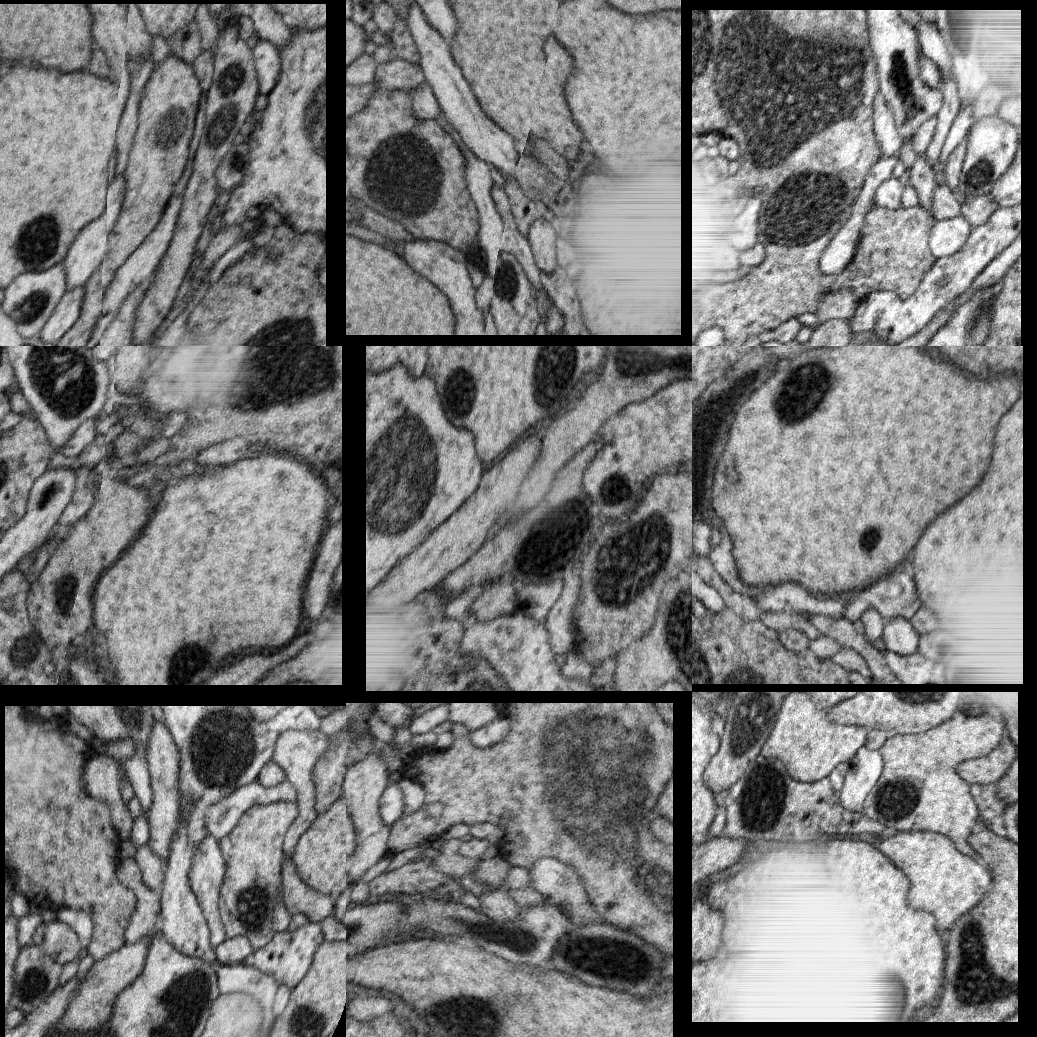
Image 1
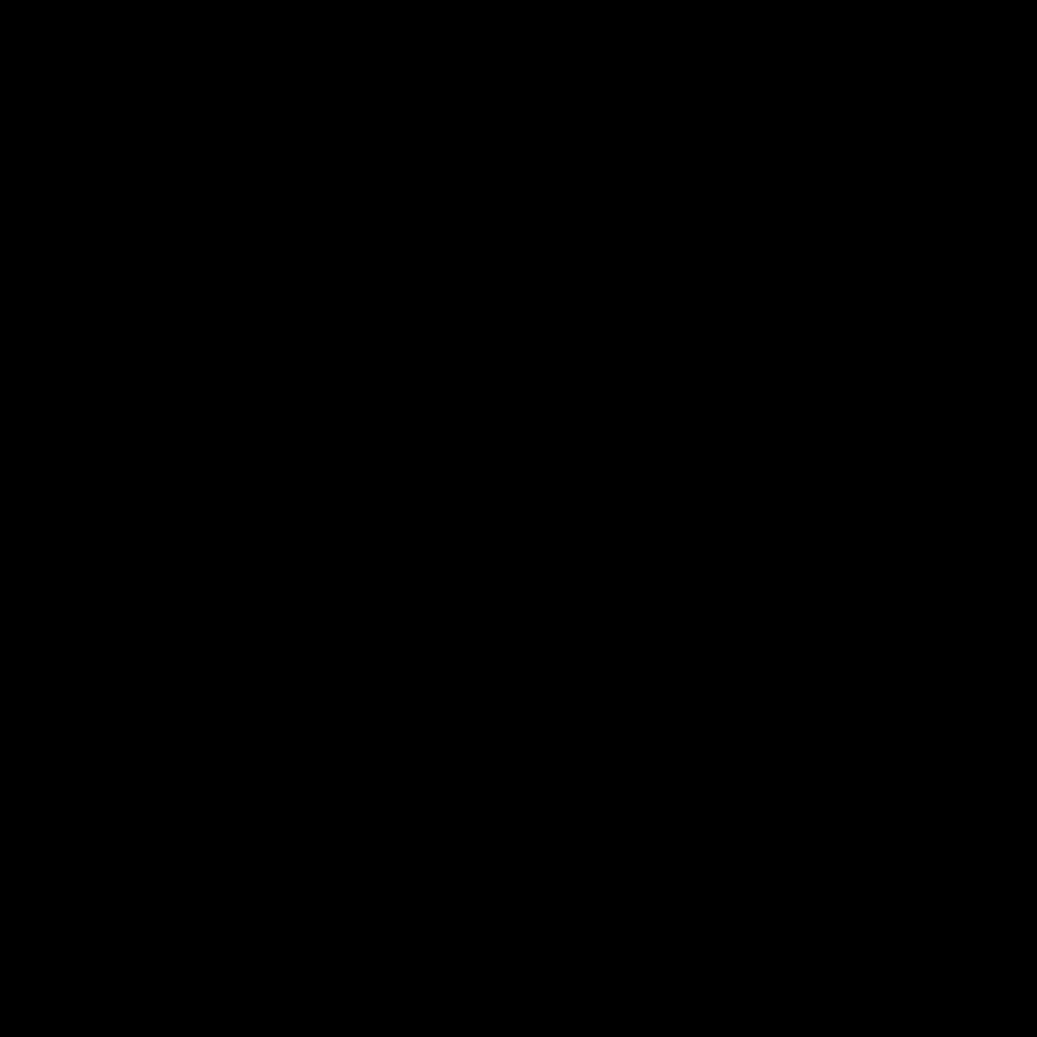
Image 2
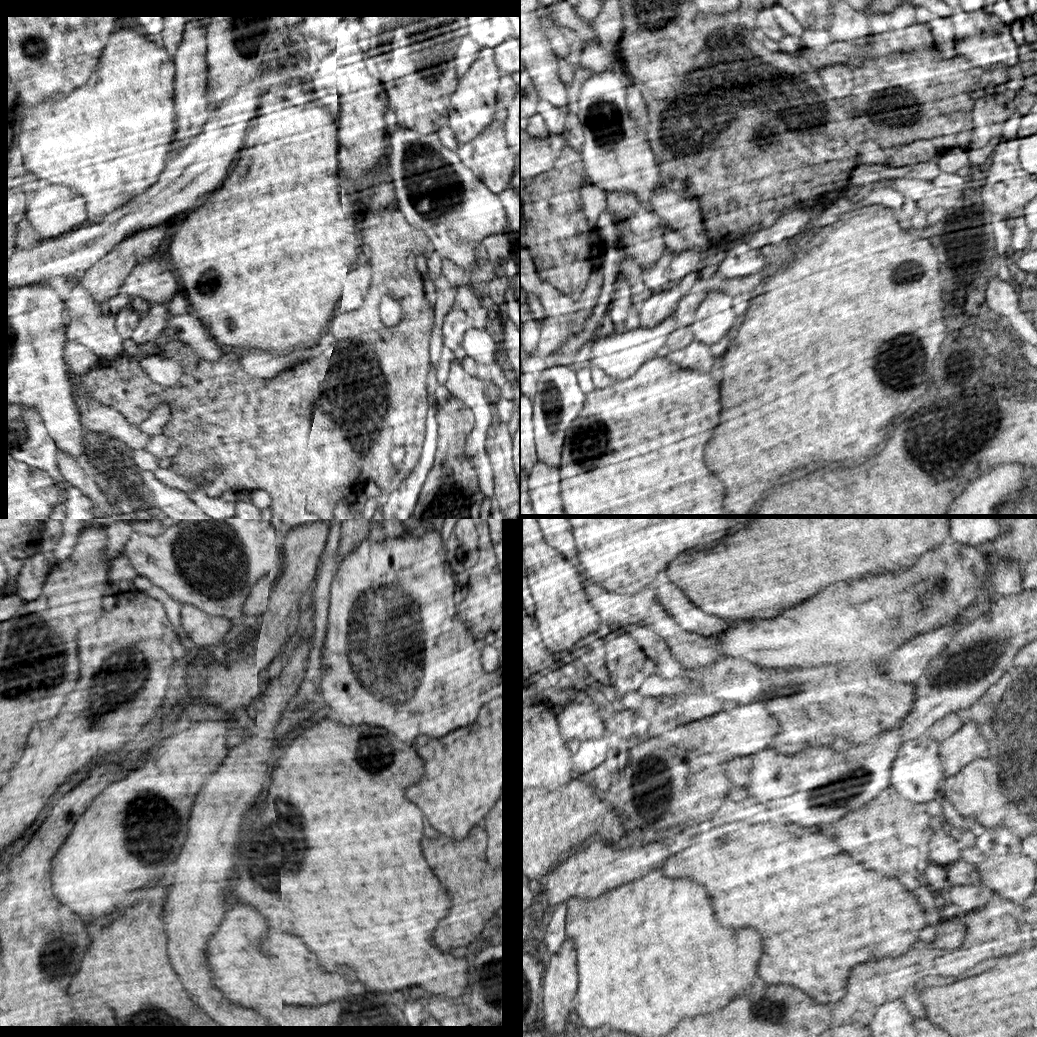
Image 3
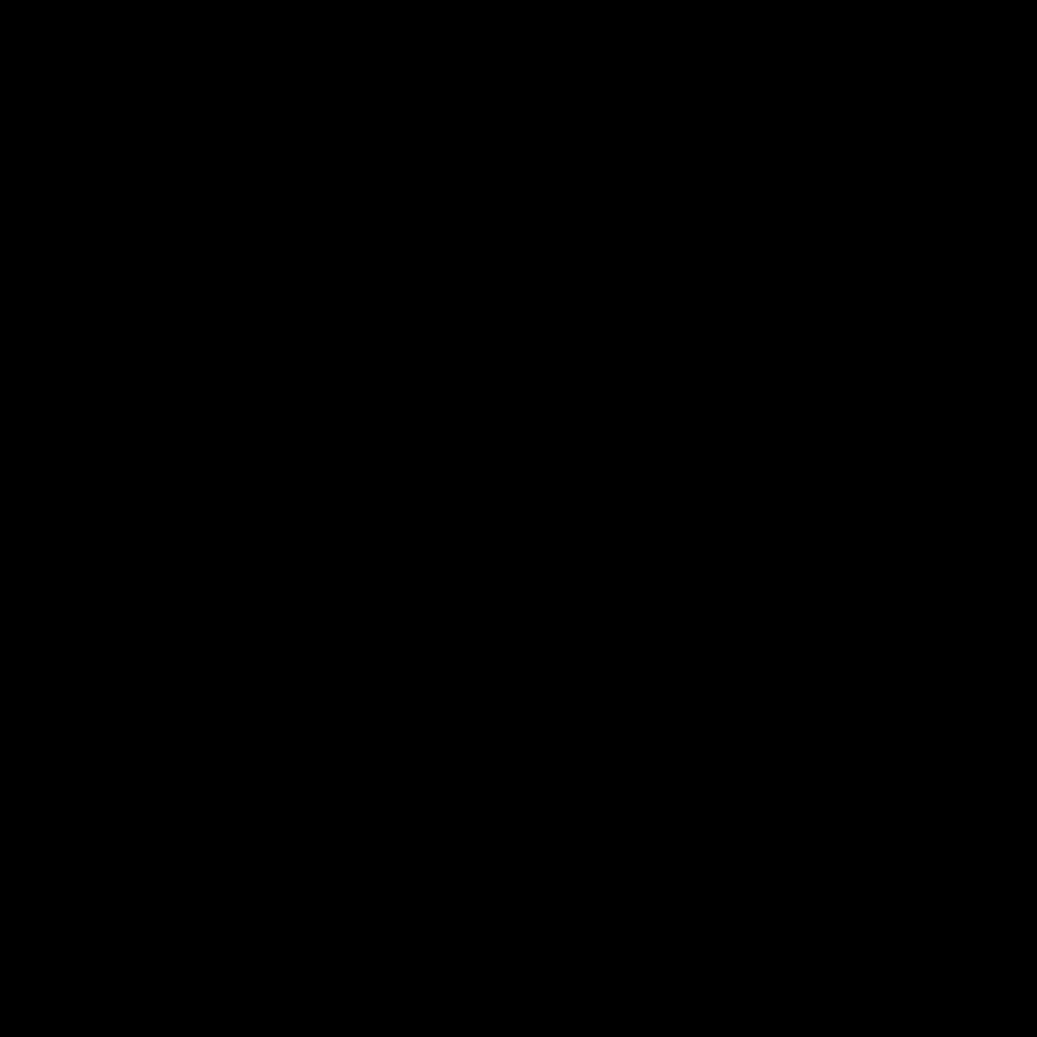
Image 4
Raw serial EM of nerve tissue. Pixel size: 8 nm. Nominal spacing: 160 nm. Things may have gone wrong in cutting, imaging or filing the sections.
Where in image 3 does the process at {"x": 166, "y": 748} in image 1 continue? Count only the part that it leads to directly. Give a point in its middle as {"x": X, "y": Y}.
{"x": 12, "y": 349}

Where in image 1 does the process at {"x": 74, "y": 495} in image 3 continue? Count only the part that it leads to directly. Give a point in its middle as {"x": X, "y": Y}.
{"x": 221, "y": 819}

